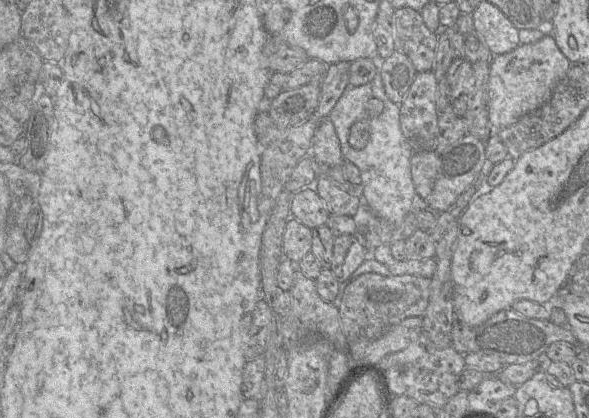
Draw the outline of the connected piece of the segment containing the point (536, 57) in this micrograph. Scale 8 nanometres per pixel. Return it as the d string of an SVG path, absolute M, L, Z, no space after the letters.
M552 34L514 50L495 55L490 62L488 81L488 119L494 128L504 129L523 115L537 109L551 96L554 87L572 64L560 51Z

